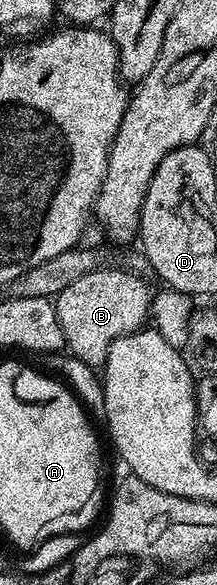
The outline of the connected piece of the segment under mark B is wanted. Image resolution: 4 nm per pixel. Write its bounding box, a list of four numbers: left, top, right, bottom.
[53,268,152,368]

